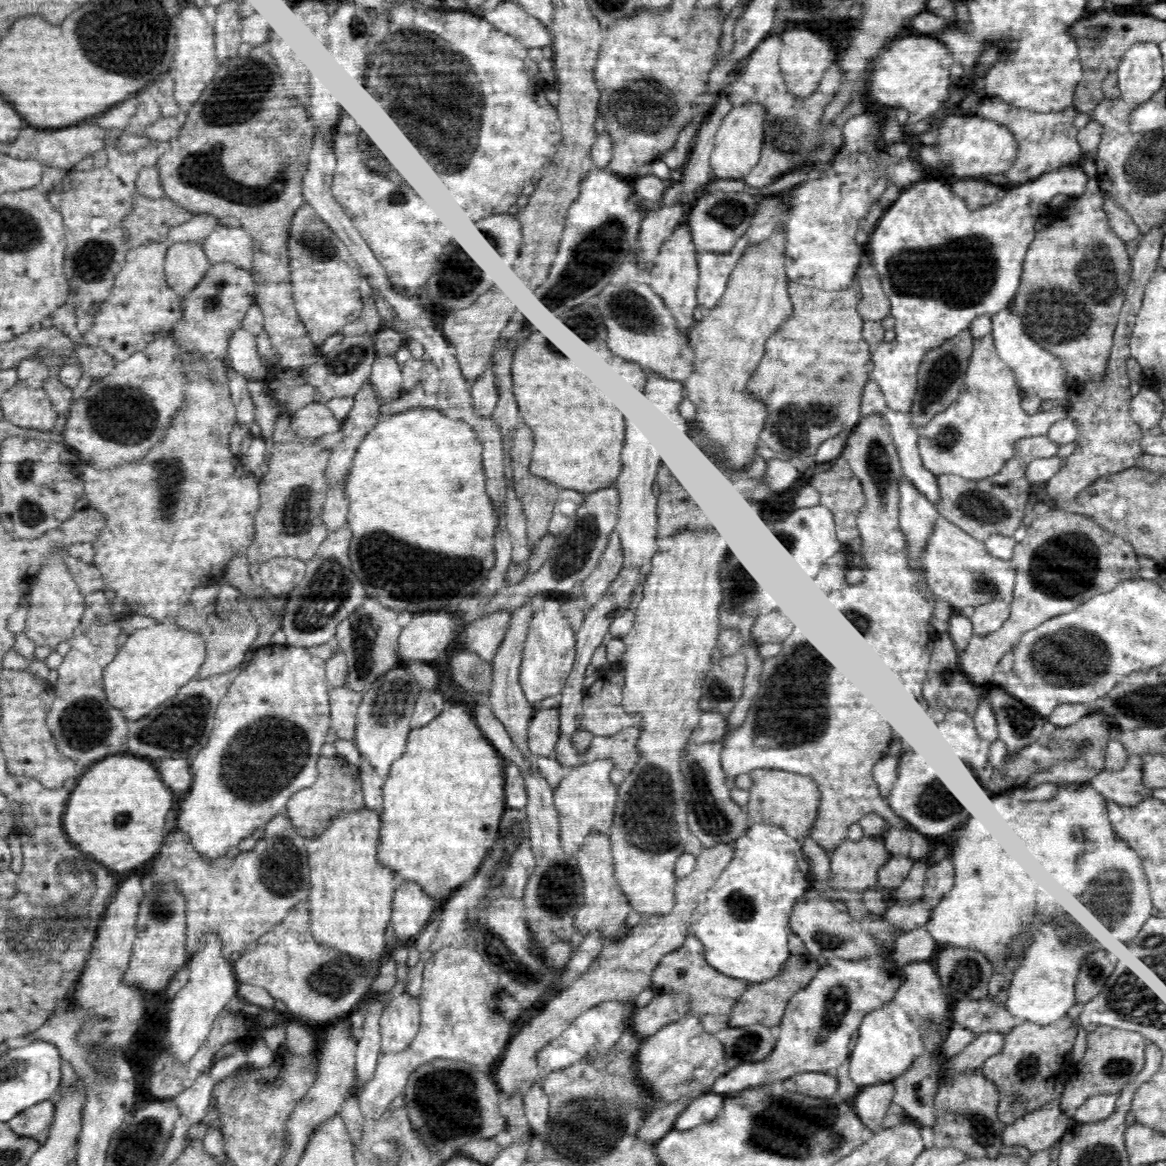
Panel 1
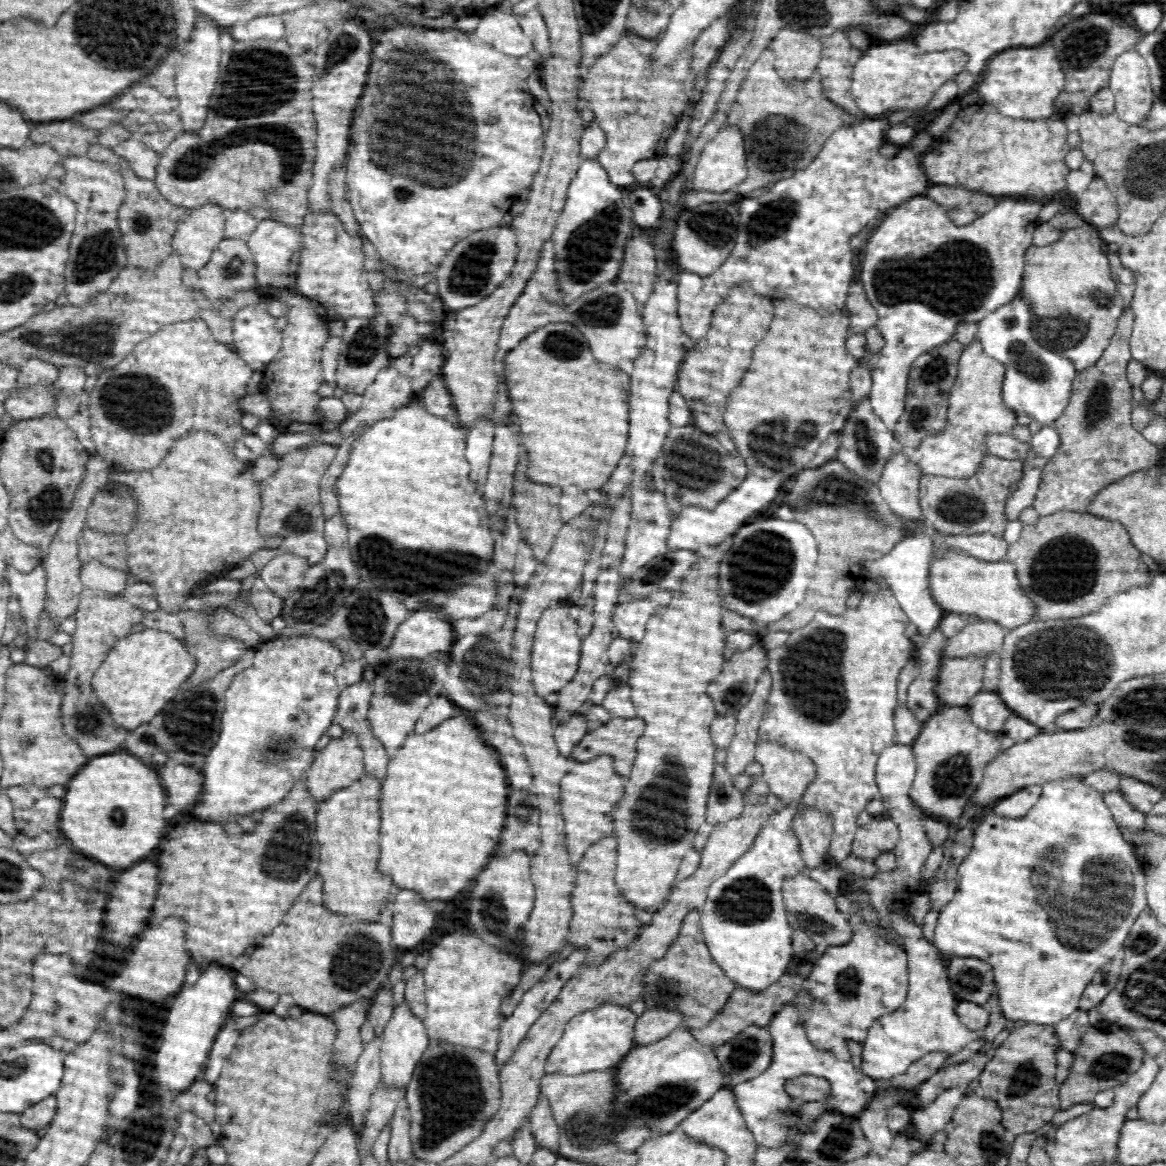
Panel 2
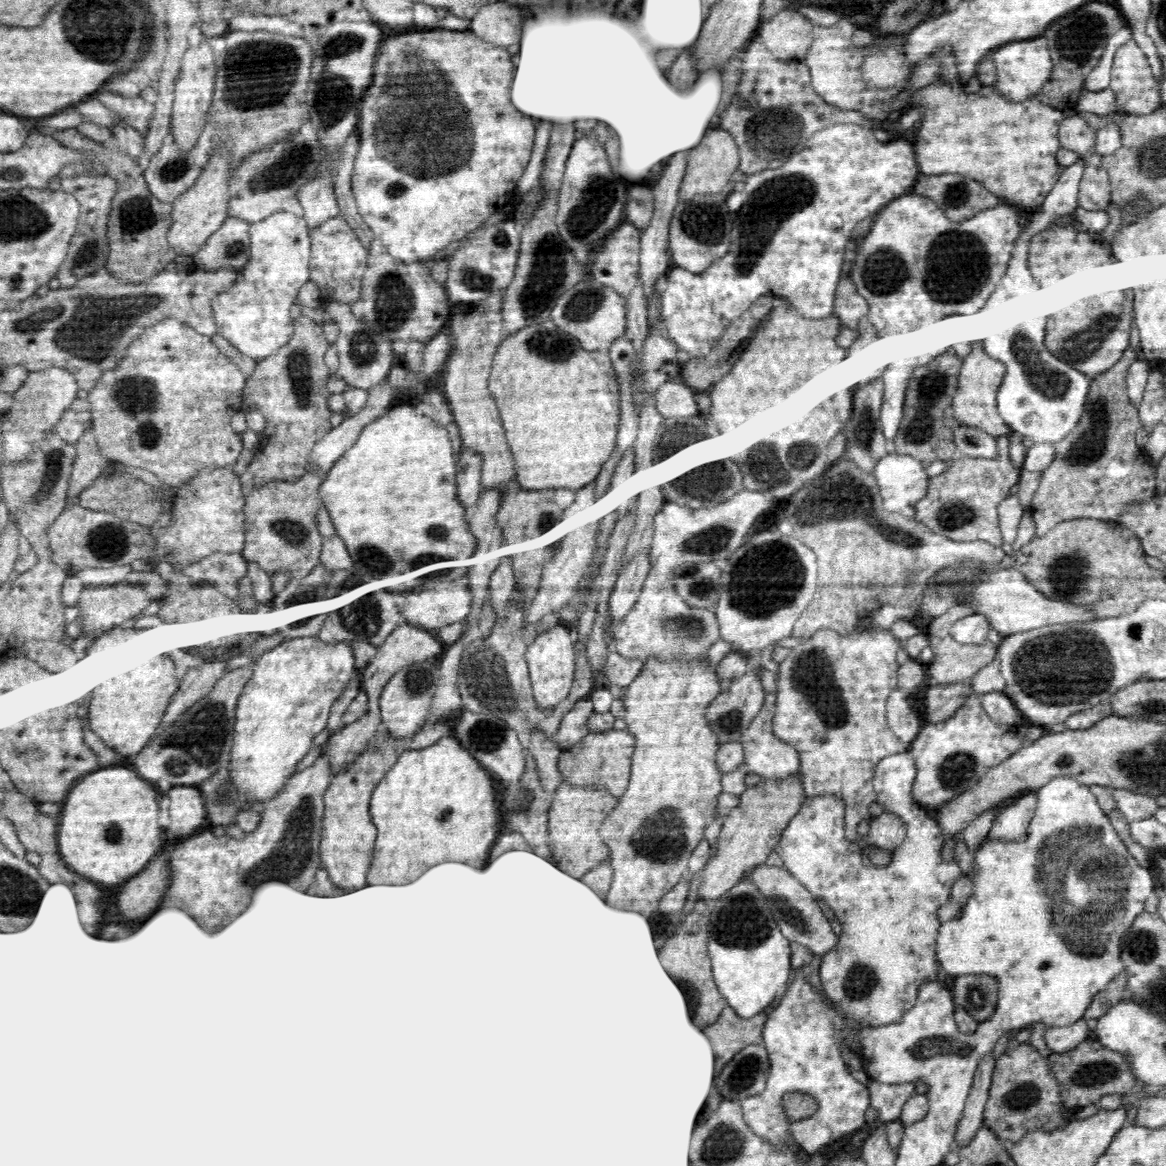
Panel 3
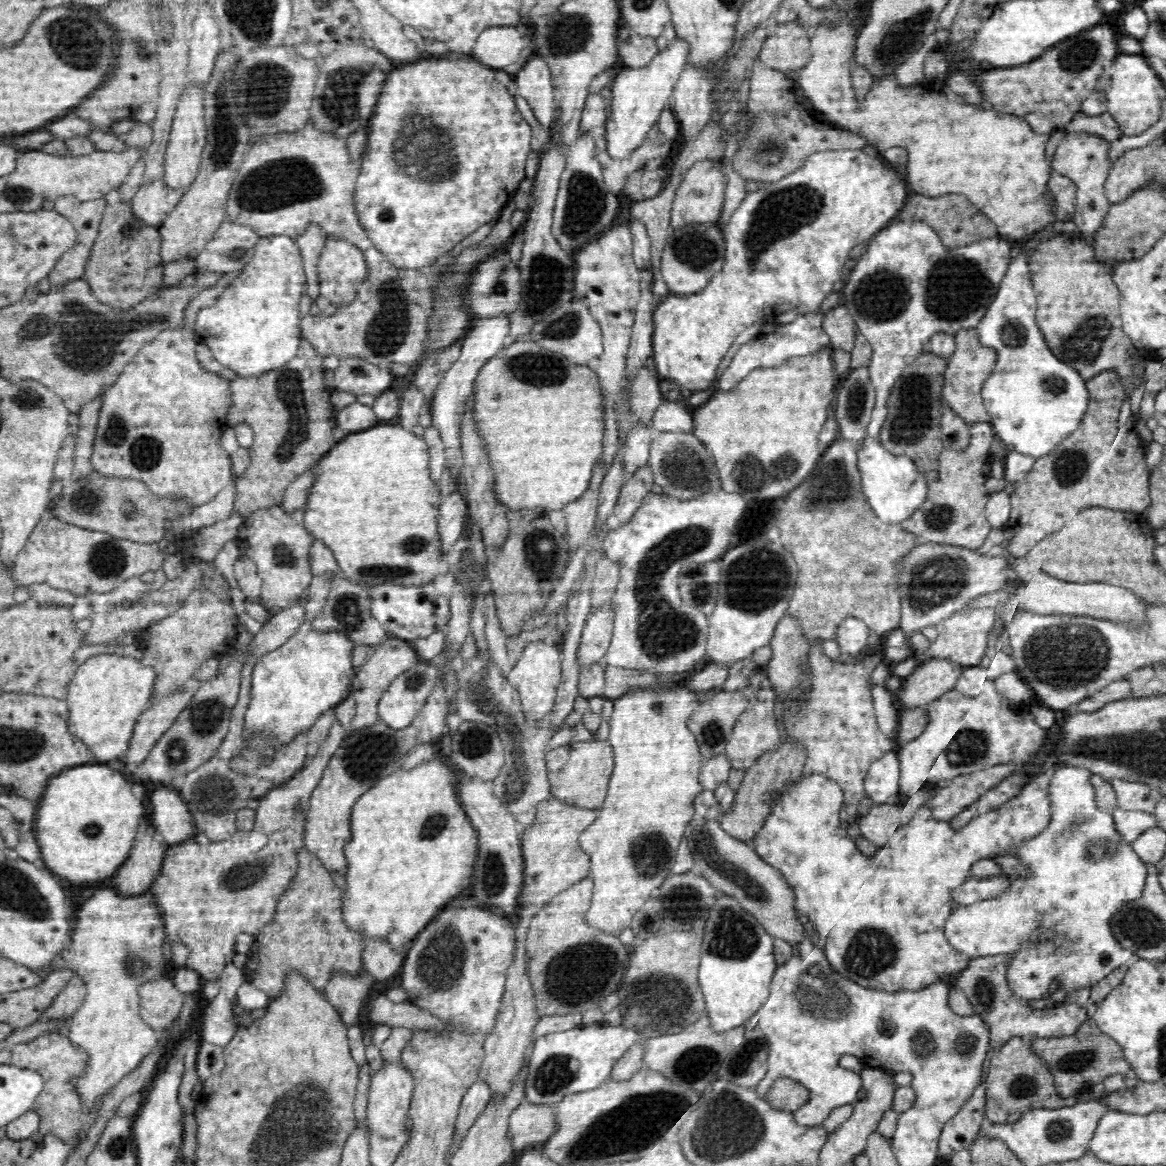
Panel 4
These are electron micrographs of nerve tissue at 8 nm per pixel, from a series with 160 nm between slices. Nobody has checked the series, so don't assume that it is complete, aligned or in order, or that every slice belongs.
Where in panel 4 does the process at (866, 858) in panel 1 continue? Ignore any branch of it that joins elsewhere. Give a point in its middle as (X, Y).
(885, 823)

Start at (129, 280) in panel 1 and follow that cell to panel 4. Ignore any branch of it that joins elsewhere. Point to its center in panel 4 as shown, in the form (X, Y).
(65, 339)

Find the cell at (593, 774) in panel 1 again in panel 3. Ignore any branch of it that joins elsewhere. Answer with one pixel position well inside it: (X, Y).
(576, 814)

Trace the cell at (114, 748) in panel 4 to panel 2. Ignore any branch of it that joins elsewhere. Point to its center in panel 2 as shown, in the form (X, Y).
(144, 671)

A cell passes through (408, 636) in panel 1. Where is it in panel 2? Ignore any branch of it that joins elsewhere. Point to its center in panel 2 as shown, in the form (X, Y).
(427, 633)

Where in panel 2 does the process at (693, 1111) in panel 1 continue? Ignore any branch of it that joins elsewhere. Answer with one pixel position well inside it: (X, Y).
(719, 1121)

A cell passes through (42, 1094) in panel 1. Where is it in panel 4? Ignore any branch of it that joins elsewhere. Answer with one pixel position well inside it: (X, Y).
(2, 1094)

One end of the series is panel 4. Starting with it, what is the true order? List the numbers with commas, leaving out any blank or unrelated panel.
4, 3, 2, 1

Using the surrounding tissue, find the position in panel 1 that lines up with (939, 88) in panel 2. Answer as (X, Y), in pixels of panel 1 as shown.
(949, 79)

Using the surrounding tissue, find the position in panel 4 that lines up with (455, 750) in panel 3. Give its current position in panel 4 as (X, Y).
(447, 755)

